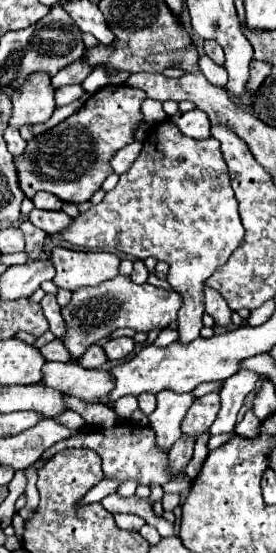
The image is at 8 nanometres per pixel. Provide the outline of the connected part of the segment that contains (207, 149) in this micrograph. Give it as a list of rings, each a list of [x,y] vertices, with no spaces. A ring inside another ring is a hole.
[[[169,119],[159,123],[149,139],[143,143],[143,149],[135,163],[121,175],[117,187],[105,195],[105,199],[99,205],[93,205],[87,213],[81,213],[77,219],[73,219],[71,227],[67,231],[61,231],[59,235],[53,235],[53,239],[65,239],[73,245],[87,247],[87,249],[117,249],[121,253],[127,253],[135,259],[147,259],[155,257],[157,261],[169,263],[167,283],[177,291],[183,299],[183,305],[179,309],[179,341],[189,343],[199,337],[199,331],[203,327],[203,283],[209,275],[213,275],[235,251],[235,247],[243,241],[243,225],[237,211],[237,199],[233,195],[227,165],[219,151],[219,141],[213,137],[207,139],[191,139],[185,137]]]

